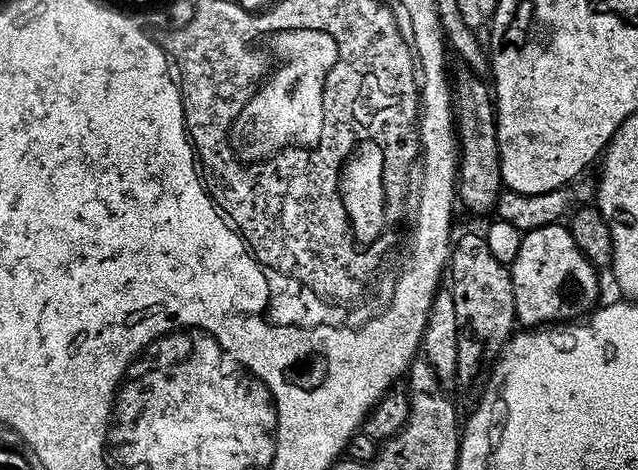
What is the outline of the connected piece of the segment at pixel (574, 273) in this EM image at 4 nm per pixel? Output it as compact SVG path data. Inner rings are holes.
M558 223L526 233L520 240L521 250L513 261L513 273L511 269L511 285L515 297L517 293L518 319L537 321L533 323L573 323L588 318L598 308L597 300L601 297L601 281L597 278L599 269L577 245L572 232L564 224Z

